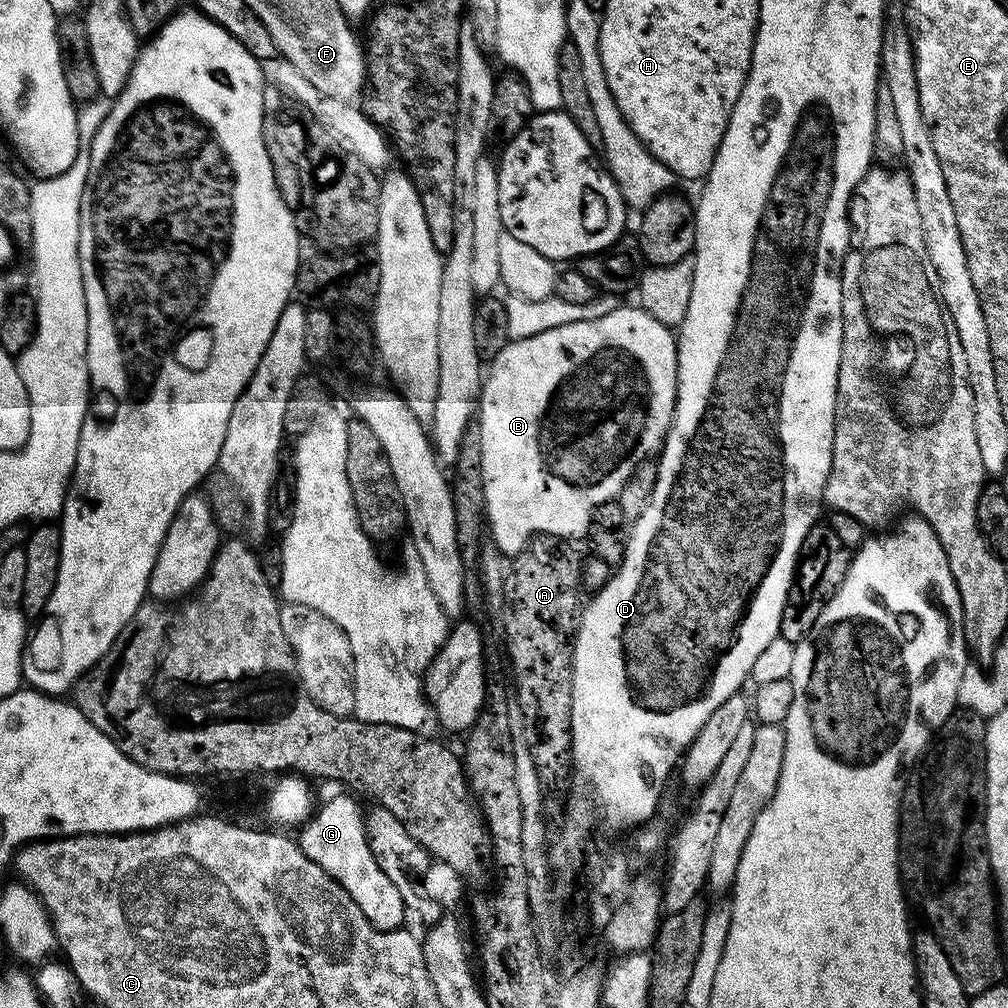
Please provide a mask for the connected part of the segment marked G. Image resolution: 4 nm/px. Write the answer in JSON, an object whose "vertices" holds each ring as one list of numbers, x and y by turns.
{"vertices":[[345,794,319,805,304,821,299,832,298,846,302,854,318,862,318,866,322,866,322,870,326,870,330,878,344,887,346,894,350,894,350,898,358,902,358,910,366,914,375,928,383,932,394,932,403,925,402,897,374,860,370,846,367,845,365,813,351,800,351,795]]}

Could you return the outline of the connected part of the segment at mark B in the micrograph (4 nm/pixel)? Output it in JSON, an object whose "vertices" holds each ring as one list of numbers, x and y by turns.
{"vertices":[[617,306,613,312,602,318,570,322,566,326,558,326,554,330,542,330,542,334,534,334,530,338,509,339,507,346,492,360,482,380,478,401,478,427,480,430,480,449,482,450,486,532,487,535,488,532,492,535,491,543,504,557,517,556,528,545,529,540,537,534,561,538,584,535,587,537,593,527,592,511,598,506,602,506,602,502,617,499,622,486,626,486,626,482,632,477,639,464,655,457,663,449,664,439,668,437,668,431,676,413,677,339,677,333,673,329,658,322,658,318,650,318,650,314,646,314,643,308]]}

